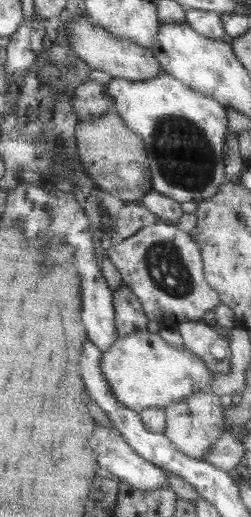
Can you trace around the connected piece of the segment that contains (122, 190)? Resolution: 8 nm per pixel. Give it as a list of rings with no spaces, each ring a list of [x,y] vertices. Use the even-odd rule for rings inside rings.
[[[117,110],[82,121],[78,126],[77,138],[82,168],[99,183],[99,188],[118,196],[126,204],[142,202],[154,189],[146,139],[135,132]]]

